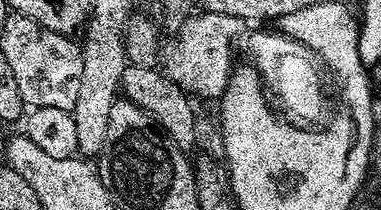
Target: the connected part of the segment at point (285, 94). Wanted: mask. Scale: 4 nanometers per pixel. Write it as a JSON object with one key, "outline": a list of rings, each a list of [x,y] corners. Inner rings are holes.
{"outline":[[[255,31],[250,36],[246,36],[247,47],[253,57],[252,62],[257,69],[257,74],[264,86],[269,90],[277,91],[277,99],[280,105],[293,115],[301,114],[306,124],[313,125],[316,119],[324,120],[325,115],[325,79],[321,76],[322,68],[312,51],[305,47],[297,39],[292,39],[288,35],[274,31]]]}

